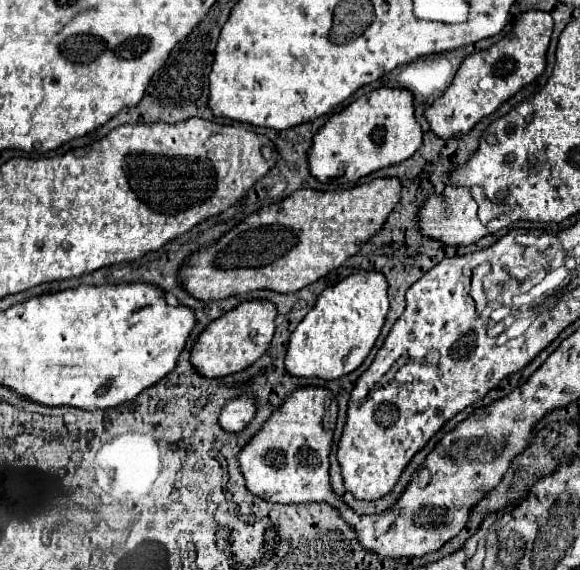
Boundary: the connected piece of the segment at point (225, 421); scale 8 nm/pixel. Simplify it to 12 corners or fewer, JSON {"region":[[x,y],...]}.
{"region":[[239,395],[219,415],[223,431],[241,433],[257,413],[255,399]]}

